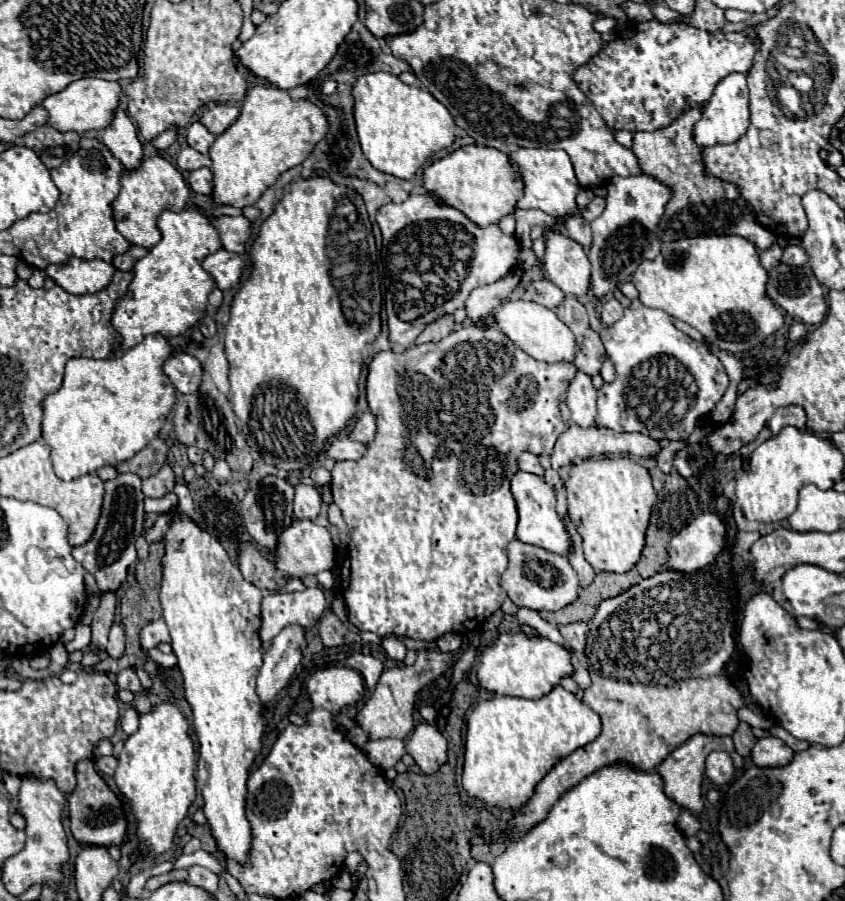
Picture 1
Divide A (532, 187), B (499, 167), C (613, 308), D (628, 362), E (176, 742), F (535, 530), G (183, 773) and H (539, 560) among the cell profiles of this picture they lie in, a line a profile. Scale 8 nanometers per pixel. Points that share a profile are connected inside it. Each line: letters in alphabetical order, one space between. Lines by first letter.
A
B
C
D
E G
F
H

